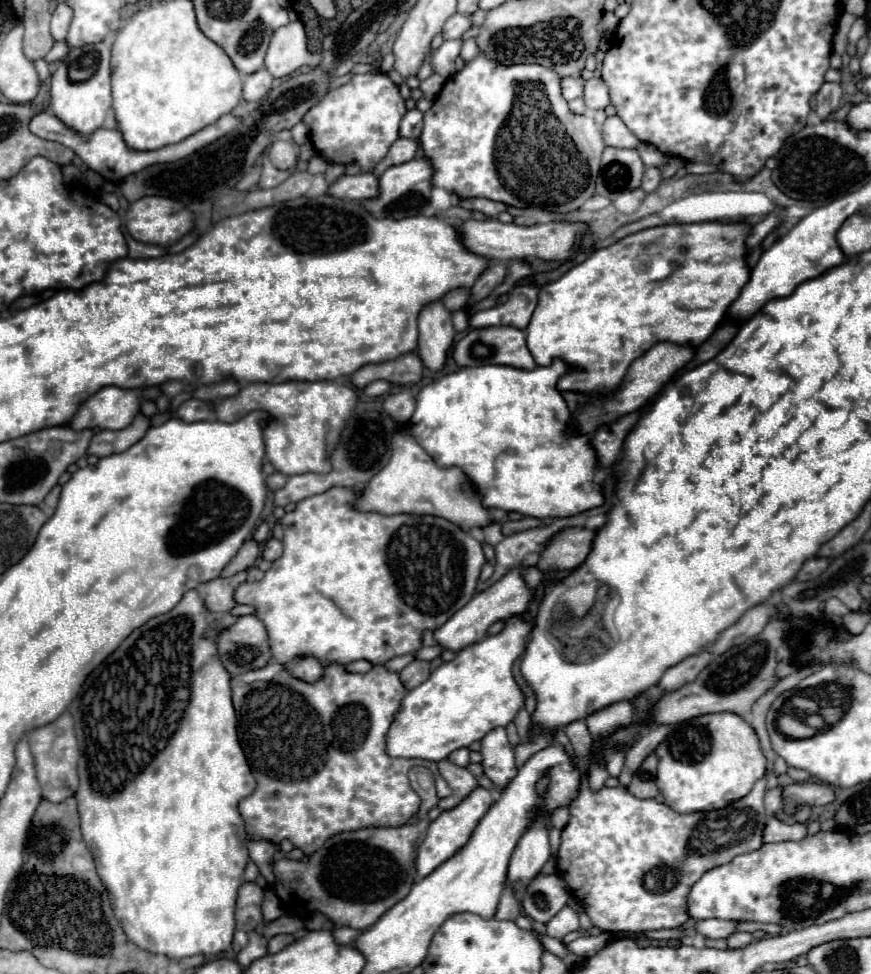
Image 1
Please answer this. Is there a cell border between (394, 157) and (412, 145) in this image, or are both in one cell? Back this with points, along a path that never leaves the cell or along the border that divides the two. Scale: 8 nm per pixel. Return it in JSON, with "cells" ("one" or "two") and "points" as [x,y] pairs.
{"cells":"one","points":[[397,152]]}

